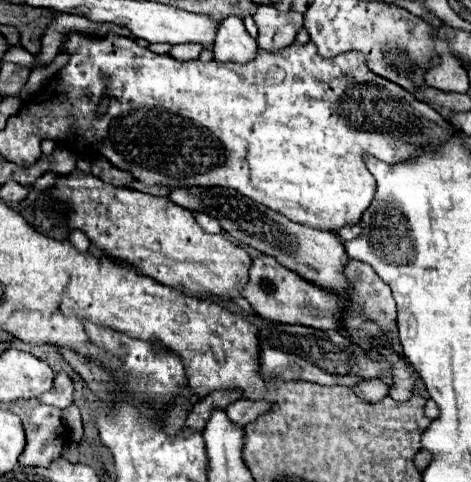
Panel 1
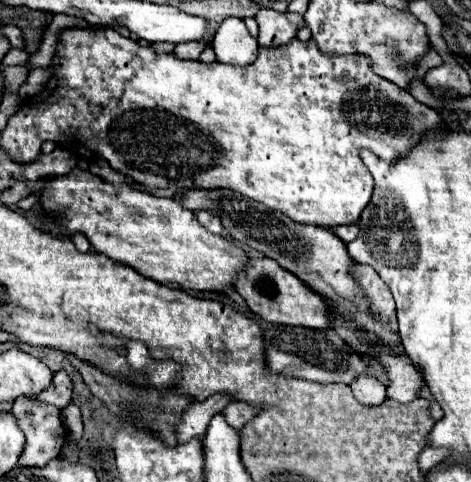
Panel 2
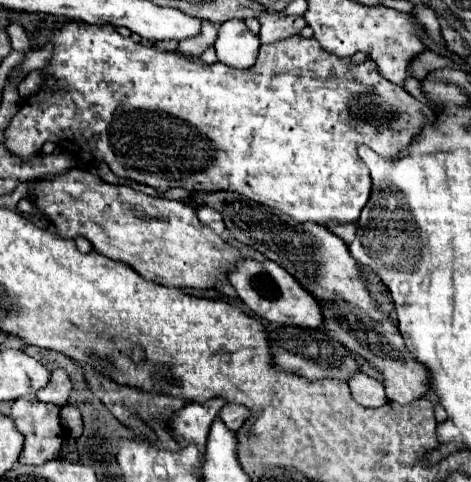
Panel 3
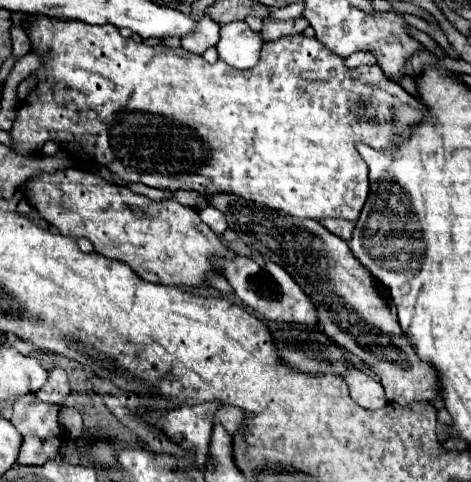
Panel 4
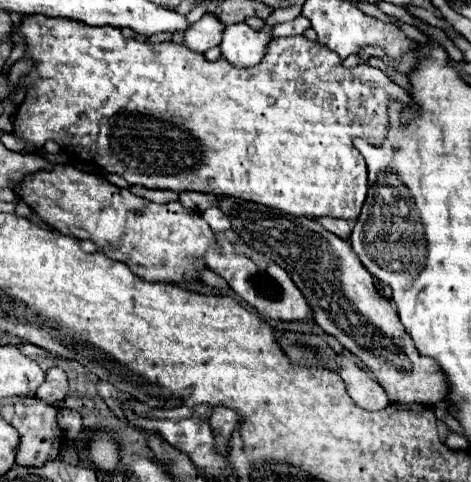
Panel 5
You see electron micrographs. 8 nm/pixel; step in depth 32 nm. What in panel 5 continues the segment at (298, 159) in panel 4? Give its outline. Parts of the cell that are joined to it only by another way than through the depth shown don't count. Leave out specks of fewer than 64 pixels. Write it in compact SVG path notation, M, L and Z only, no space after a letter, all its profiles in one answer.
M32 14L32 16L24 16L22 20L20 20L20 24L18 26L14 26L14 30L12 30L12 36L10 36L10 42L12 44L16 44L18 40L24 40L24 44L26 44L26 58L32 58L34 62L36 62L36 66L20 80L20 86L16 86L16 88L22 88L24 86L24 92L26 92L26 98L24 98L24 102L20 104L20 108L18 108L18 114L16 114L16 122L14 122L14 136L18 136L18 138L24 138L24 140L30 140L32 144L36 144L38 148L42 148L44 146L44 142L46 140L54 140L54 142L58 142L62 148L68 148L68 150L72 150L72 152L76 152L82 160L94 160L100 168L104 168L106 172L114 172L114 174L120 174L130 186L134 186L134 184L138 184L138 186L144 186L144 188L150 188L150 190L174 190L174 192L184 192L184 190L192 190L192 192L206 192L206 194L216 194L216 196L234 196L234 198L242 198L242 200L250 200L250 202L258 202L258 204L264 204L264 206L268 206L268 208L276 208L276 210L284 210L284 212L288 212L288 214L294 214L294 216L308 216L308 218L320 218L320 216L332 216L332 218L344 218L344 220L356 220L358 218L358 214L360 214L360 208L362 208L362 204L366 199L366 190L368 190L368 182L366 182L366 164L364 164L364 159L362 155L360 155L359 151L354 147L352 144L352 140L354 140L354 136L360 136L360 138L364 138L364 140L368 140L368 142L372 142L372 144L382 144L384 142L384 136L386 136L386 128L388 128L388 118L386 118L386 108L388 108L388 102L390 100L400 100L400 102L404 102L408 108L406 108L406 116L410 118L410 116L414 116L414 106L412 106L412 100L410 100L410 96L406 94L406 90L404 88L400 88L398 84L394 84L382 70L378 70L378 68L372 68L372 66L368 66L368 64L360 64L360 66L356 66L356 68L344 68L342 66L342 60L334 54L334 52L328 52L328 48L324 48L324 46L320 46L320 44L314 44L314 42L310 42L310 40L306 40L304 36L290 36L290 38L276 38L272 44L270 44L270 48L268 48L268 52L266 52L266 56L262 58L262 62L260 64L256 64L256 66L250 66L250 68L236 68L236 66L230 66L230 62L226 60L226 58L218 58L216 62L208 62L206 60L206 56L204 54L200 54L200 52L194 52L194 50L190 50L188 46L184 46L184 44L174 44L174 42L160 42L160 44L148 44L148 42L138 42L138 40L134 40L134 38L124 38L122 36L122 32L120 32L120 28L114 28L114 26L102 26L102 28L94 28L94 26L88 26L88 24L84 24L84 22L78 22L78 20L70 20L70 18L46 18L46 16L40 16L40 14Z

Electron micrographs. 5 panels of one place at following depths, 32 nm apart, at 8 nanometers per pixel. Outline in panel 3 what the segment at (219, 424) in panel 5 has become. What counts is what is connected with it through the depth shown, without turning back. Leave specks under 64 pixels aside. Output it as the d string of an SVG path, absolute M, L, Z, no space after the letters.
M224 404L224 408L218 412L216 418L220 418L232 432L236 432L248 420L248 416L250 416L248 408L238 404Z

